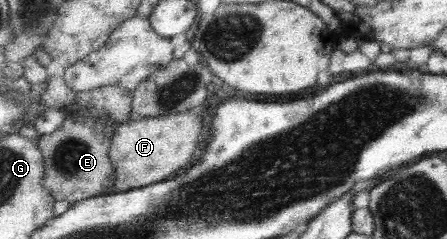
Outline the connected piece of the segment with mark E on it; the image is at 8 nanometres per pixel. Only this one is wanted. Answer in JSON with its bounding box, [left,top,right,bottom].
[38,106,116,204]

